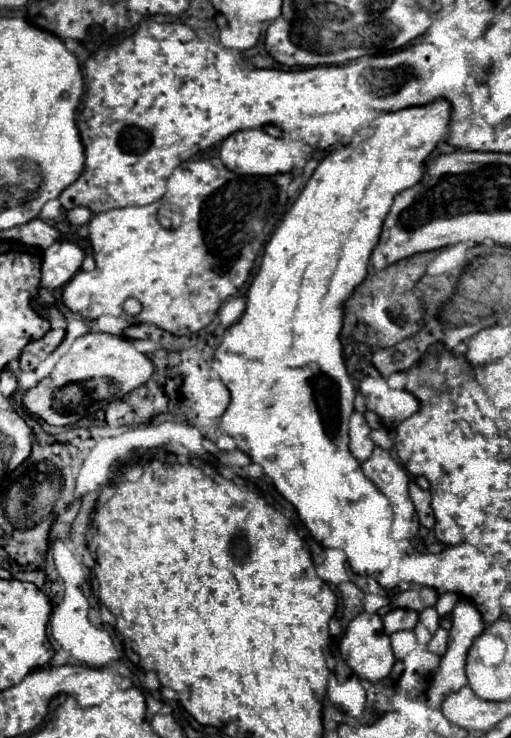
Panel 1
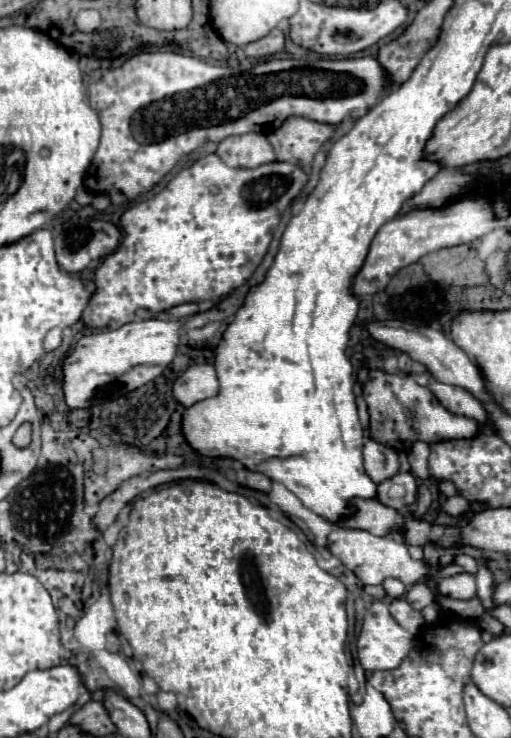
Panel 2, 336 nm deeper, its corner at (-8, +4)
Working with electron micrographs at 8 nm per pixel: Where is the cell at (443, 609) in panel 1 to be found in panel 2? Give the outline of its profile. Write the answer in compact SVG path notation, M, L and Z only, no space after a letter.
M458 554L458 556L454 558L454 562L456 562L456 564L460 564L468 574L476 574L476 570L478 570L478 562L476 562L472 556Z

